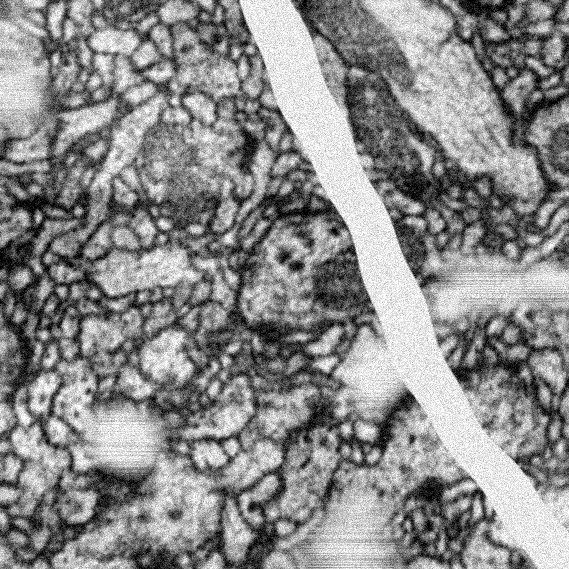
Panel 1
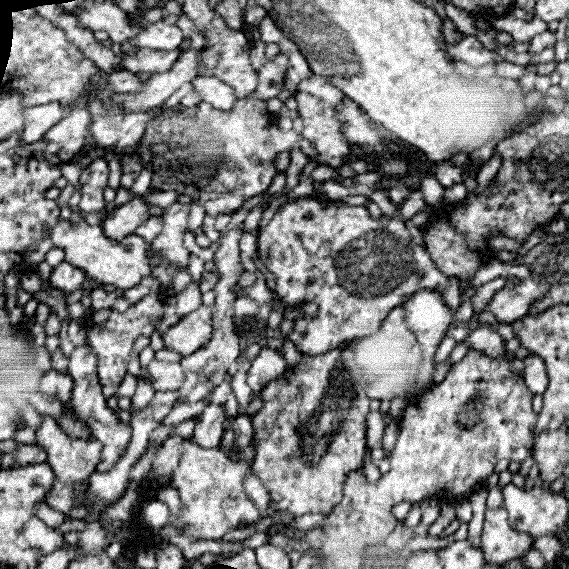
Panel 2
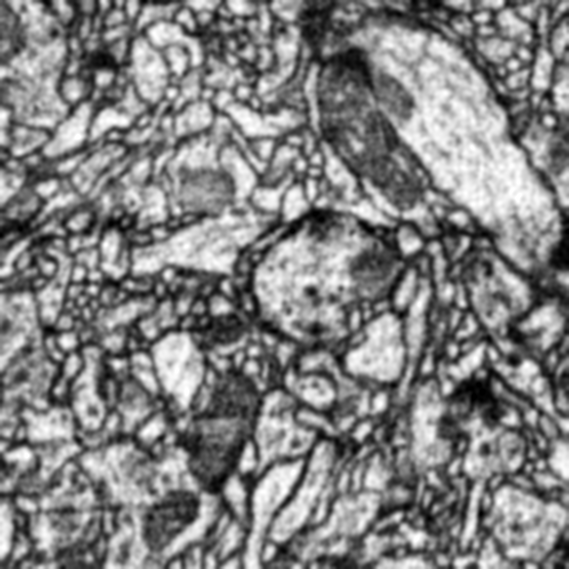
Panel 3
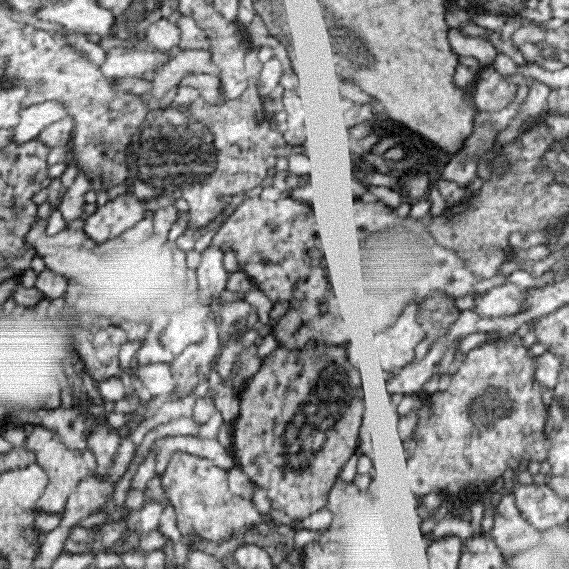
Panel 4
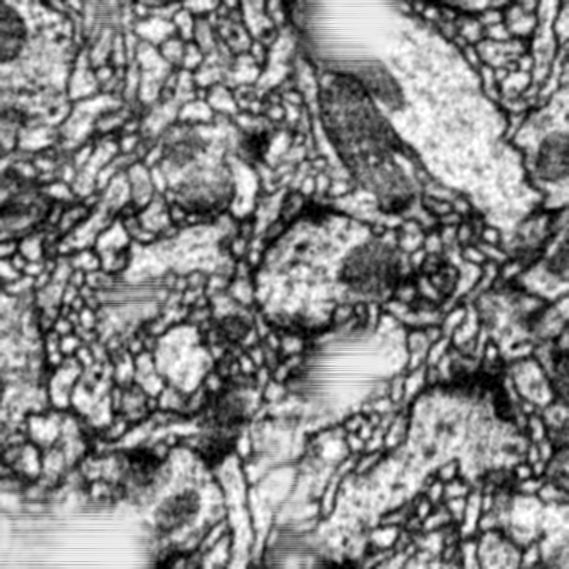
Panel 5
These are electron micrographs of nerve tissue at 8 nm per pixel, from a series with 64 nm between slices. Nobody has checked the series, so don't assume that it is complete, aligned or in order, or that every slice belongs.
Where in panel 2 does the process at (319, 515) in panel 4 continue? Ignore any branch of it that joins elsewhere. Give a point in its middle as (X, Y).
(309, 521)

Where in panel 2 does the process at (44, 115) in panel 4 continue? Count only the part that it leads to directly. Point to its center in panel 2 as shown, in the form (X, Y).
(40, 120)

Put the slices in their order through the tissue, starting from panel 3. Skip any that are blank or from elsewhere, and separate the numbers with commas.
3, 5, 1, 2, 4

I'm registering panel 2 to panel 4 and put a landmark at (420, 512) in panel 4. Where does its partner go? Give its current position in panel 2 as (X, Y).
(406, 515)

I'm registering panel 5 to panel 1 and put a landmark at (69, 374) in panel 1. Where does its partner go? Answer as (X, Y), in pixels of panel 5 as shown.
(86, 365)

